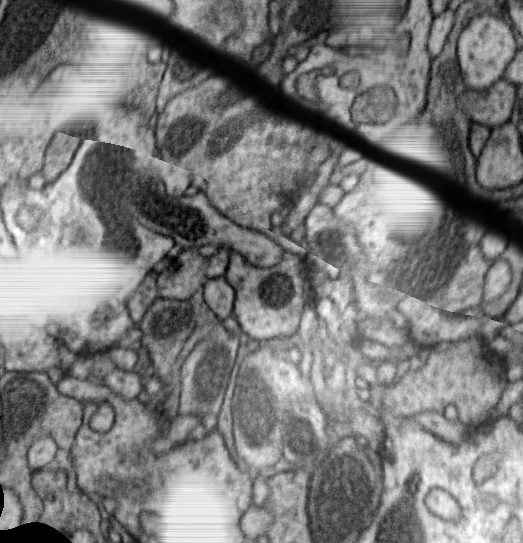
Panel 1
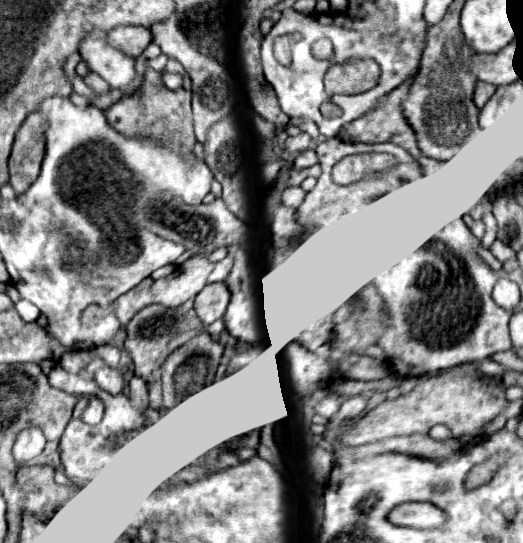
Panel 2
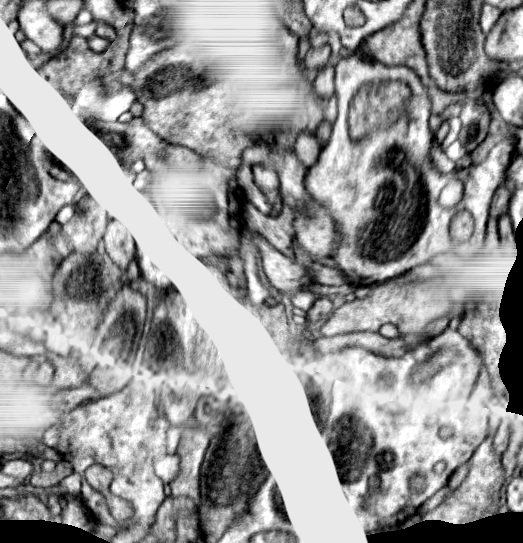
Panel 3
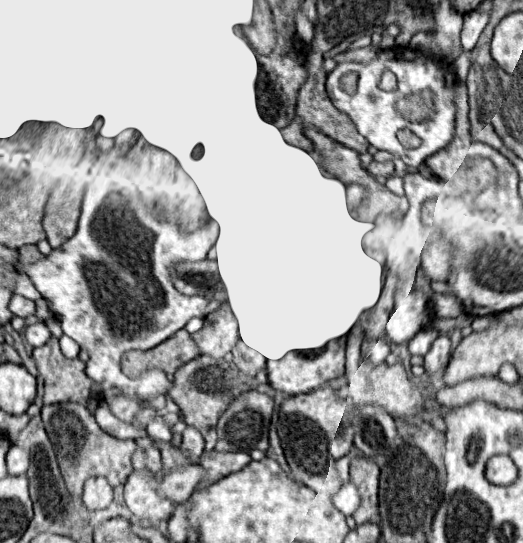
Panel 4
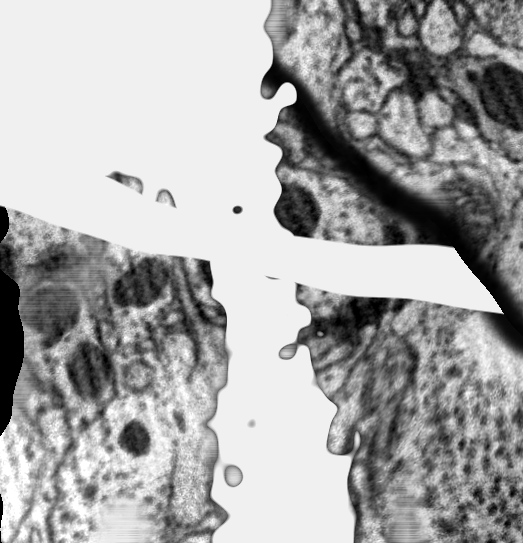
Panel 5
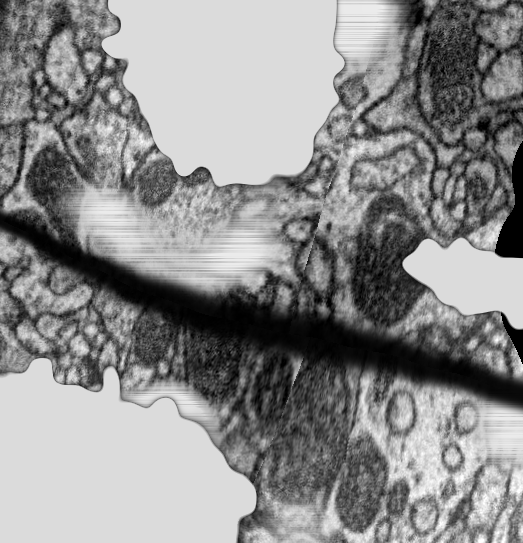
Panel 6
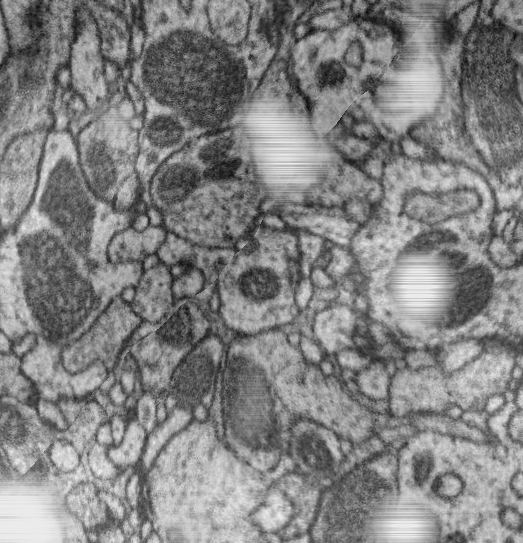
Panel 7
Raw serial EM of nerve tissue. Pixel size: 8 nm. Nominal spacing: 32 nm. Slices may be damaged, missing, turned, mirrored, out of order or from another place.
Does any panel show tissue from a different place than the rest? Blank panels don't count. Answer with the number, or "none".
5

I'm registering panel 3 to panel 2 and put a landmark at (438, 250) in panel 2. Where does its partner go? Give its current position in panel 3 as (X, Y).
(398, 161)

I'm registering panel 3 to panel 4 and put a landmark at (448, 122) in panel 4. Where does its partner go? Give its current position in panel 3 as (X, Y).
(403, 3)

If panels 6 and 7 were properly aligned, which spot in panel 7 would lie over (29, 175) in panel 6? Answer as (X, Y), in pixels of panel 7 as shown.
(42, 196)

